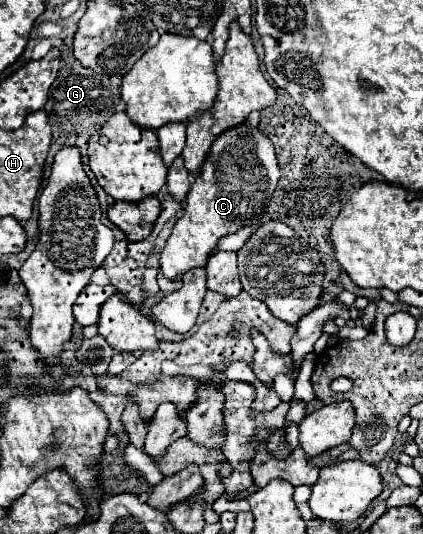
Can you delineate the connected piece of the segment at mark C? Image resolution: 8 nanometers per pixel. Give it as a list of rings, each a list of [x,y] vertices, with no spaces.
[[[252,124],[230,128],[214,140],[202,174],[190,186],[184,202],[186,214],[176,222],[160,256],[160,272],[170,278],[182,278],[192,268],[206,268],[208,256],[216,250],[218,240],[238,232],[246,224],[260,224],[272,192],[280,180],[280,168],[272,142]]]

